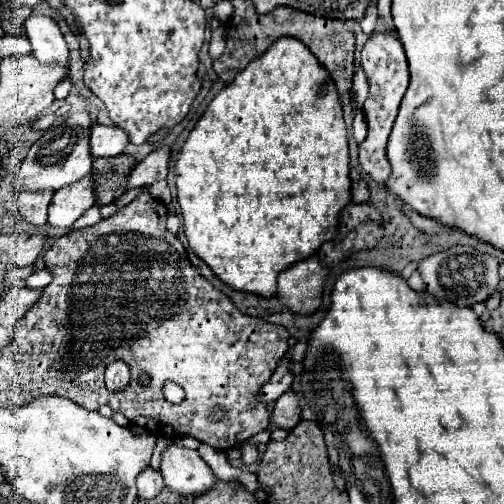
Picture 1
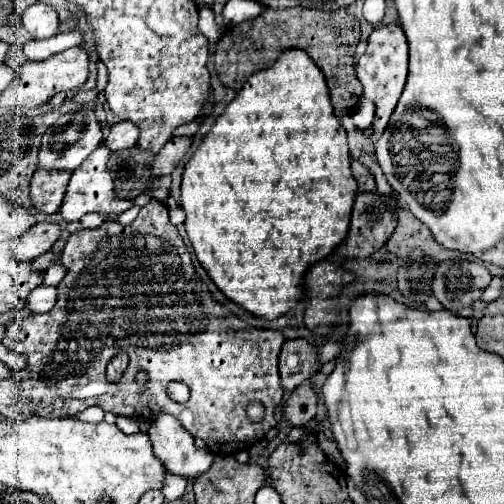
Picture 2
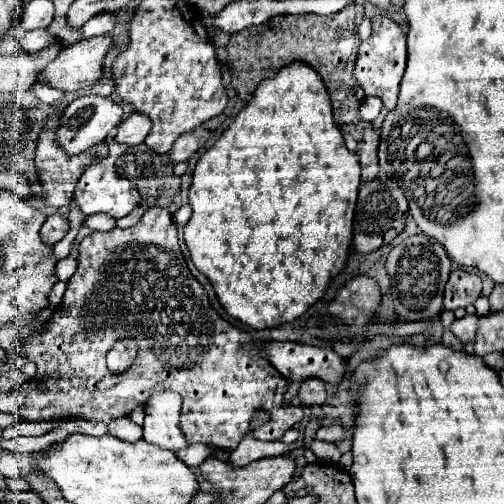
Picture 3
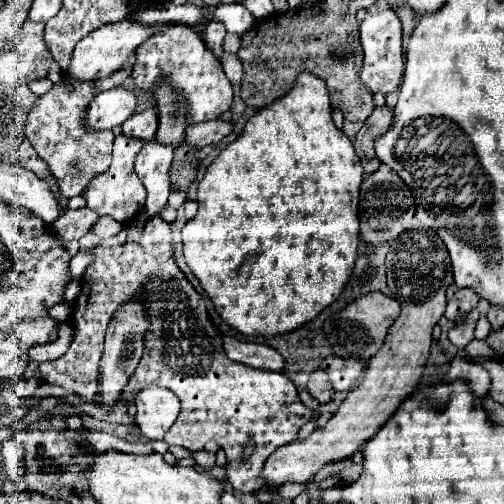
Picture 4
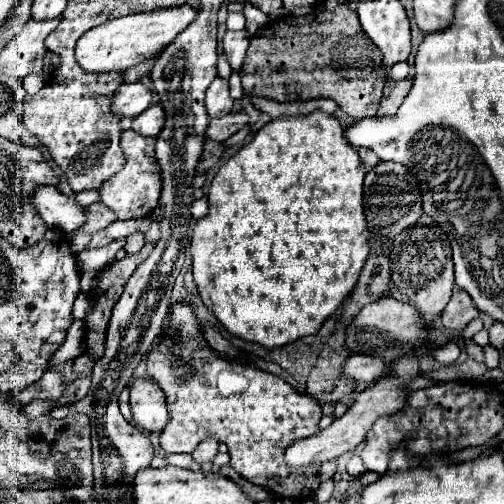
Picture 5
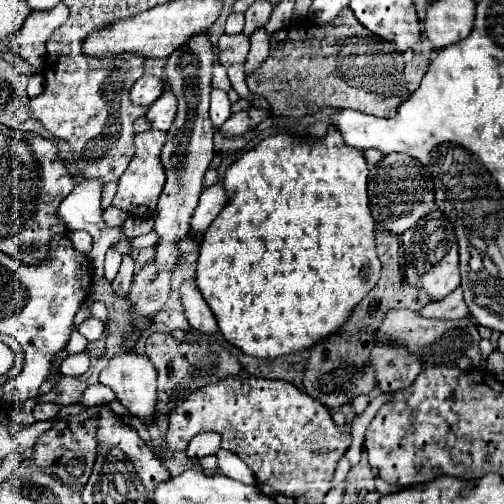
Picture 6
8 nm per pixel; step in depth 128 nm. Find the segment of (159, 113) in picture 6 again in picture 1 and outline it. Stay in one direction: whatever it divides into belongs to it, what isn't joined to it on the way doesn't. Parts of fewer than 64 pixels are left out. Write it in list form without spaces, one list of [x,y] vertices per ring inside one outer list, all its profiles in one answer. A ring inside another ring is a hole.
[[[92,126],[92,134],[90,134],[90,148],[92,148],[92,156],[116,156],[122,154],[124,148],[128,146],[130,138],[124,130],[116,128],[116,126]]]

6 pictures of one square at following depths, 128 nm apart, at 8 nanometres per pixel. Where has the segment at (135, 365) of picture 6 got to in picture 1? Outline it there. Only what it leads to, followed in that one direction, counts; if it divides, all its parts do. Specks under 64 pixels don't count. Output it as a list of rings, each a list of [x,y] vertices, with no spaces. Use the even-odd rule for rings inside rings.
[[[174,440],[162,452],[162,478],[170,490],[198,496],[214,486],[212,468],[200,458],[198,450],[178,446]]]

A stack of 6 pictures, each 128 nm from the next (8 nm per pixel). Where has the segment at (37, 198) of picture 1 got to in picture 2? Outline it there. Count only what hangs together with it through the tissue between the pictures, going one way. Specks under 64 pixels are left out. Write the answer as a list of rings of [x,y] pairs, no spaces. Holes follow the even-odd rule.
[[[36,168],[30,184],[30,200],[34,208],[44,214],[58,212],[70,176],[72,172],[48,172],[44,168]]]

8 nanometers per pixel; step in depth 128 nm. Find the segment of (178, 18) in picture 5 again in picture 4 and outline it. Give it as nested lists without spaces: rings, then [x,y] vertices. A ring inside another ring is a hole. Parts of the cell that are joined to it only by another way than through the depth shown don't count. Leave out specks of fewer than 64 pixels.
[[[122,20],[122,22],[100,26],[98,30],[90,32],[76,44],[72,64],[70,64],[70,76],[76,80],[98,80],[98,78],[110,76],[112,72],[120,70],[124,66],[124,62],[134,54],[134,50],[142,42],[146,42],[152,34],[156,34],[156,30],[152,30],[152,26],[138,24],[134,20]]]

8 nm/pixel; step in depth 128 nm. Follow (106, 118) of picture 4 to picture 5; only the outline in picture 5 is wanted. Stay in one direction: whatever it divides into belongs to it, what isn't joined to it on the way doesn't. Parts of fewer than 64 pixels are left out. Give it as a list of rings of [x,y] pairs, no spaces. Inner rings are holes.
[[[122,84],[112,100],[112,114],[120,118],[134,118],[152,104],[152,90],[144,84]]]

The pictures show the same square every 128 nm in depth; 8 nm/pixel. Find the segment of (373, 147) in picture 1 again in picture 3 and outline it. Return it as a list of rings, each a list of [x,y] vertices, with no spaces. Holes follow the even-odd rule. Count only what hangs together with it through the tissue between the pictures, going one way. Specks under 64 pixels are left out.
[[[380,14],[374,16],[372,34],[366,42],[360,44],[360,50],[358,50],[358,60],[354,68],[354,76],[358,84],[364,88],[366,96],[378,96],[384,102],[384,106],[392,110],[398,100],[398,88],[400,88],[404,68],[406,68],[406,34],[390,18]]]

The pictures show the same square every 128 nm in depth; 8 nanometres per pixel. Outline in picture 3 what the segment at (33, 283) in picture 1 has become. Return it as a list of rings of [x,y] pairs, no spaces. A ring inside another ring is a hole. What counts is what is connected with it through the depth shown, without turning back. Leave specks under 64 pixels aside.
[[[72,256],[62,258],[56,266],[56,274],[60,280],[70,280],[74,272],[76,272],[76,258],[72,258]]]

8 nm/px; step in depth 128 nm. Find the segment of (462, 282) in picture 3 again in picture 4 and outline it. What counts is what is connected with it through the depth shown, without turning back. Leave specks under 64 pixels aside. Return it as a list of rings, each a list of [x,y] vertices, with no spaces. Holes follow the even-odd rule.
[[[454,283],[448,287],[446,296],[445,317],[450,322],[462,320],[478,304],[478,296],[472,290],[468,290],[468,288],[459,289]]]

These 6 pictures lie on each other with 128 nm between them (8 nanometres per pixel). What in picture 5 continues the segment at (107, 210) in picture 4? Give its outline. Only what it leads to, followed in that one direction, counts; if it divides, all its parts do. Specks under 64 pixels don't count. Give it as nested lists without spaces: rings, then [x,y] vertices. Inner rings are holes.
[[[126,130],[122,134],[122,148],[126,154],[126,164],[122,172],[112,176],[112,180],[106,180],[98,190],[100,190],[100,202],[106,204],[120,220],[128,218],[140,218],[140,216],[150,216],[152,210],[158,206],[160,198],[160,176],[152,172],[152,160],[154,156],[154,142],[156,138],[140,136],[134,130]]]

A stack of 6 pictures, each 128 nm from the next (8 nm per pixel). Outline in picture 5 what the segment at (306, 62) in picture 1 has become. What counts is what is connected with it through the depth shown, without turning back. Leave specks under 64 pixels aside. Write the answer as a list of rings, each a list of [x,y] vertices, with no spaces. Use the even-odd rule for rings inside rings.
[[[320,110],[308,114],[308,116],[294,116],[294,118],[280,118],[266,124],[250,144],[246,144],[238,154],[234,154],[214,176],[208,202],[210,202],[210,214],[196,222],[194,236],[192,236],[192,270],[194,270],[194,284],[198,288],[198,294],[202,302],[208,306],[208,310],[214,312],[214,316],[220,320],[220,324],[236,338],[246,342],[256,342],[264,346],[266,350],[282,348],[286,344],[296,342],[298,338],[316,334],[324,320],[350,296],[354,290],[358,276],[366,264],[366,258],[370,254],[370,234],[368,224],[364,216],[362,206],[362,186],[364,186],[366,168],[356,152],[356,148],[346,144],[344,130],[340,122],[324,114]]]

